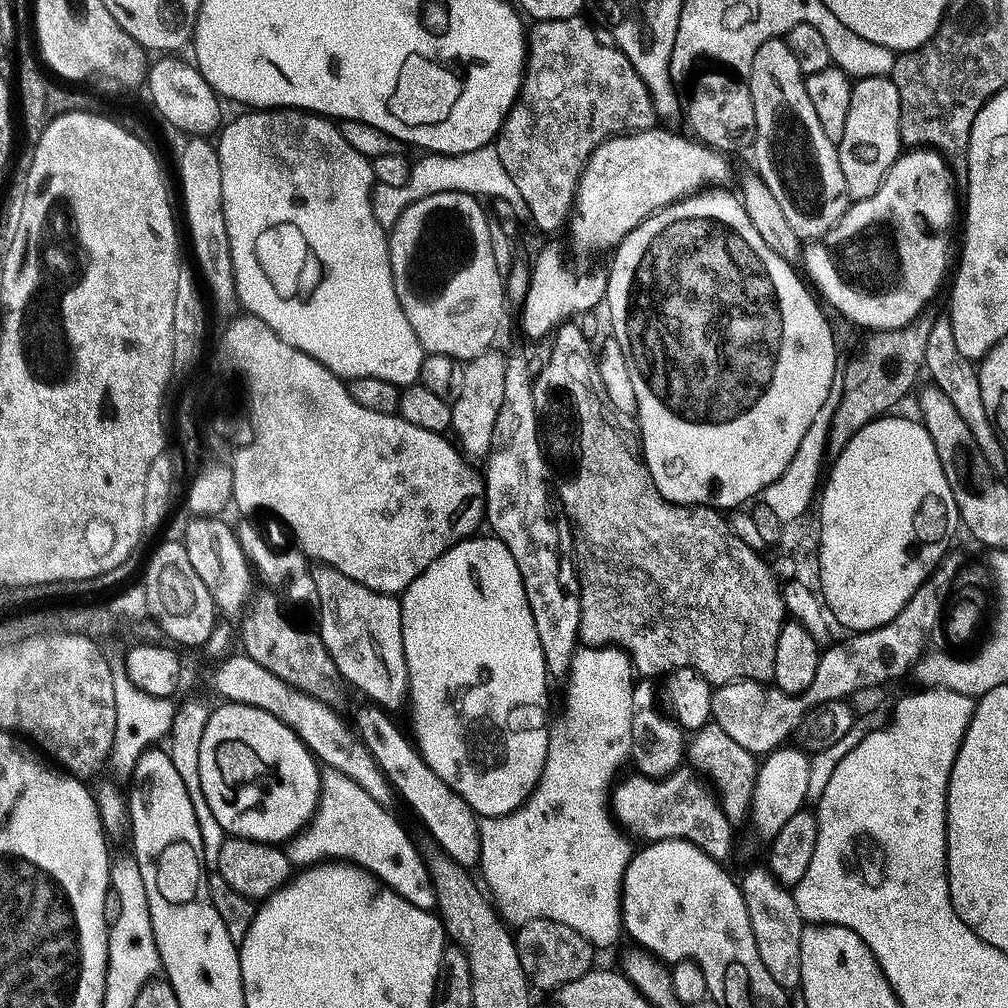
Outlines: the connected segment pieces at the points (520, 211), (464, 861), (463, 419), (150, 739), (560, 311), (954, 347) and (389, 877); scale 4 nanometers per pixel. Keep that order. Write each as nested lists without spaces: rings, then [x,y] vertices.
[[[493,145],[460,156],[428,154],[422,158],[424,159],[416,164],[413,163],[413,166],[409,169],[408,180],[403,186],[394,187],[376,184],[373,189],[372,209],[374,210],[375,220],[386,232],[395,228],[406,208],[440,193],[466,193],[468,196],[477,198],[485,198],[484,196],[486,196],[493,201],[504,201],[511,206],[517,223],[531,223],[532,215],[529,206],[526,205],[526,198],[520,193],[510,174],[506,173],[506,168],[502,165],[501,155],[498,154]]]
[[[367,706],[356,716],[355,731],[370,754],[384,771],[389,783],[398,793],[399,799],[412,807],[412,812],[424,823],[424,828],[436,839],[439,851],[461,868],[472,870],[480,862],[480,820],[468,803],[458,793],[450,790],[417,752],[415,743],[396,729],[391,715],[384,709]]]
[[[489,350],[477,360],[469,360],[464,364],[466,379],[462,398],[458,398],[456,403],[451,405],[453,412],[451,431],[454,433],[455,443],[469,461],[487,461],[488,455],[492,452],[494,426],[498,426],[498,414],[502,410],[502,402],[506,402],[506,366],[508,361],[507,355],[499,356],[496,350]]]
[[[127,674],[117,675],[114,682],[114,702],[118,706],[118,726],[114,734],[110,768],[113,768],[118,775],[128,778],[138,766],[138,758],[142,758],[142,754],[146,754],[151,748],[163,745],[169,739],[177,705],[172,700],[154,698],[138,690],[138,686],[130,682]]]
[[[548,244],[536,258],[531,267],[532,282],[530,294],[522,305],[524,318],[522,324],[528,336],[551,337],[561,326],[575,321],[576,316],[584,316],[594,308],[605,303],[608,294],[608,277],[605,273],[590,274],[575,272],[568,265],[564,252],[556,244]]]
[[[944,318],[936,325],[927,329],[930,334],[930,343],[926,345],[926,372],[931,383],[939,387],[952,402],[958,414],[969,426],[976,445],[987,460],[993,465],[999,466],[1004,460],[1005,445],[1000,443],[1000,437],[996,430],[996,425],[992,423],[992,418],[988,414],[988,407],[982,398],[982,386],[980,385],[980,374],[977,365],[958,350],[958,342],[954,342],[954,326],[951,319]]]
[[[331,770],[323,773],[320,782],[320,805],[313,816],[312,823],[299,833],[292,841],[285,845],[285,852],[294,868],[307,870],[327,862],[351,863],[382,881],[385,887],[407,901],[408,904],[418,906],[427,912],[435,911],[436,891],[432,886],[431,873],[428,870],[425,857],[418,854],[418,850],[405,828],[389,809],[378,806],[358,782],[354,782],[341,772]]]

